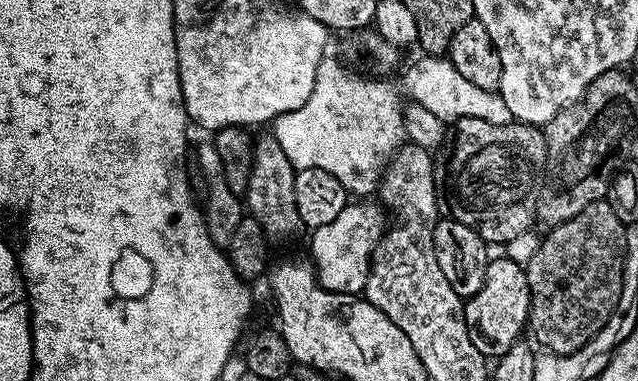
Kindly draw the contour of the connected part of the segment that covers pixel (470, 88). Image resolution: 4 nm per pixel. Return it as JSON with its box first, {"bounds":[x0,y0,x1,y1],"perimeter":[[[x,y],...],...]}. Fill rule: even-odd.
{"bounds":[407,55,513,124],"perimeter":[[[424,55],[420,64],[415,64],[407,72],[407,88],[411,91],[410,99],[416,104],[423,104],[425,110],[429,110],[433,114],[437,114],[437,118],[441,118],[445,122],[452,122],[457,119],[465,118],[481,118],[487,120],[490,124],[510,124],[513,117],[509,106],[505,106],[505,102],[500,98],[498,91],[490,92],[489,90],[481,90],[481,86],[473,86],[473,82],[468,82],[462,74],[457,74],[457,70],[451,64],[450,59],[440,58],[438,56]]]}

